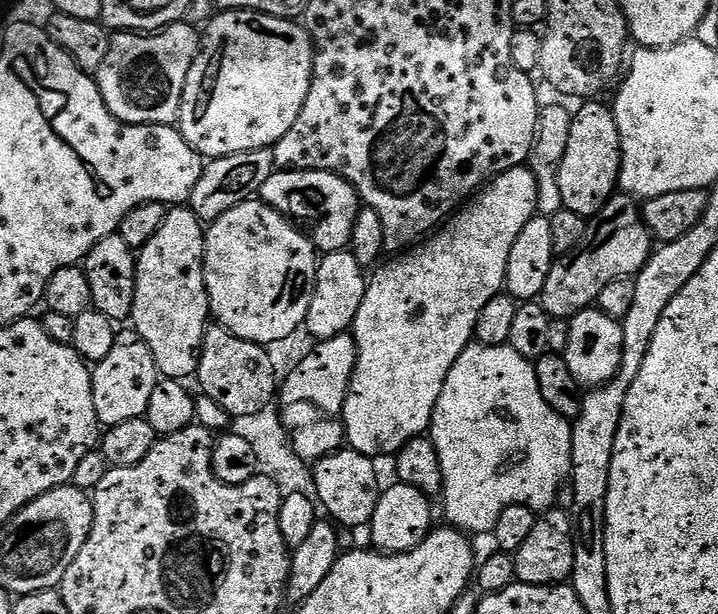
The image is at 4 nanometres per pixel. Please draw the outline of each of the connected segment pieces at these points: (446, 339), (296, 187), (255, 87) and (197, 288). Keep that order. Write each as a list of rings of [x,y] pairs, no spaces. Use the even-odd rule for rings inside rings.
[[[531,167],[506,170],[479,189],[439,231],[371,273],[362,306],[350,329],[356,338],[356,369],[342,413],[347,447],[363,456],[392,458],[406,442],[431,429],[438,394],[446,386],[446,374],[450,374],[450,366],[458,362],[462,350],[473,343],[482,306],[505,291],[510,249],[518,242],[518,234],[522,234],[526,222],[537,215],[537,202],[538,182]]]
[[[274,170],[266,182],[262,182],[259,199],[285,218],[295,217],[296,196],[305,196],[316,207],[316,229],[310,232],[310,239],[321,253],[342,252],[352,243],[354,222],[358,218],[362,201],[356,189],[348,181],[332,172],[297,172],[295,170]]]
[[[221,11],[213,15],[207,21],[203,29],[202,39],[200,41],[200,50],[196,53],[194,62],[190,66],[190,74],[186,74],[186,86],[182,94],[182,106],[180,107],[180,119],[178,127],[181,134],[190,142],[190,146],[199,156],[208,160],[217,160],[230,154],[242,154],[243,152],[256,152],[260,148],[272,148],[298,122],[298,114],[302,114],[304,103],[308,97],[308,91],[312,85],[312,39],[308,37],[308,30],[303,23],[295,20],[284,20],[281,16],[271,16],[261,12],[226,12]]]
[[[172,206],[169,207],[166,222],[162,222],[158,234],[154,234],[154,238],[150,238],[150,242],[139,249],[136,257],[136,285],[130,324],[146,342],[146,346],[150,346],[156,371],[165,380],[187,381],[195,377],[196,368],[200,365],[200,347],[204,344],[204,333],[210,324],[210,305],[204,281],[205,235],[205,225],[192,213],[191,208]]]

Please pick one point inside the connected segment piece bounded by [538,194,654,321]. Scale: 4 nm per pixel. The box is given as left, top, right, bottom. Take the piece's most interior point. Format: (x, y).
(618, 243)

